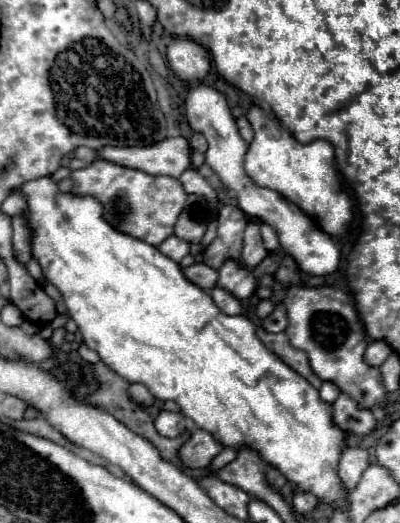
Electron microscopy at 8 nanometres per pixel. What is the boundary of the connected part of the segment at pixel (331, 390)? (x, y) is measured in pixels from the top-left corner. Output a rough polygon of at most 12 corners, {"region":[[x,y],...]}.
{"region":[[325,381],[319,389],[323,401],[333,403],[339,397],[339,387]]}

